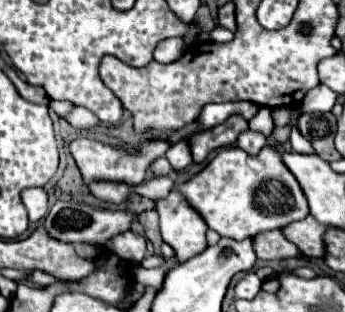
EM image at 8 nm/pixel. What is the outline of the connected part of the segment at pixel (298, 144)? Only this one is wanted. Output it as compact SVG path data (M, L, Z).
M293 110L293 118L291 118L291 128L293 128L293 132L291 132L291 136L289 136L289 140L291 140L291 146L293 146L293 152L299 152L299 154L315 154L313 152L313 146L309 144L309 140L305 140L303 136L301 136L301 132L297 130L297 118L299 118L299 110Z

